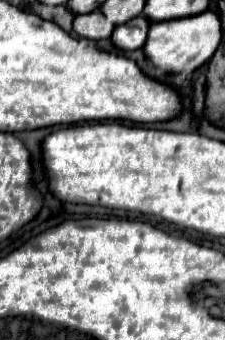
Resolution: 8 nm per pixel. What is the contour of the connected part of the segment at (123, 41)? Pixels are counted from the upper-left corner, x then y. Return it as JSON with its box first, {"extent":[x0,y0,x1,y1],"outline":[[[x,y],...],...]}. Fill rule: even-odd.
{"extent":[111,17,149,51],"outline":[[[145,17],[139,19],[131,19],[125,25],[119,25],[113,35],[111,35],[111,43],[121,49],[121,51],[135,51],[141,49],[147,37],[147,27],[149,21],[145,21]]]}

